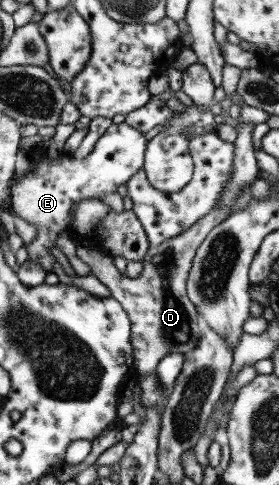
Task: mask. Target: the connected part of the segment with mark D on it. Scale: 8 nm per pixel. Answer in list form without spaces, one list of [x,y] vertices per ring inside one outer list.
[[[240,123],[236,128],[236,139],[232,143],[232,171],[224,191],[221,191],[220,203],[179,235],[164,240],[157,246],[148,247],[142,259],[142,271],[137,278],[127,279],[125,275],[119,273],[112,264],[112,258],[101,254],[91,239],[74,239],[75,256],[89,266],[89,272],[106,286],[110,296],[122,306],[128,316],[136,377],[153,371],[159,359],[170,352],[187,354],[202,335],[199,314],[186,295],[186,278],[195,250],[198,249],[205,235],[230,214],[230,206],[242,193],[244,186],[258,177],[261,172],[255,165],[254,149],[251,145],[253,127],[253,124]]]

